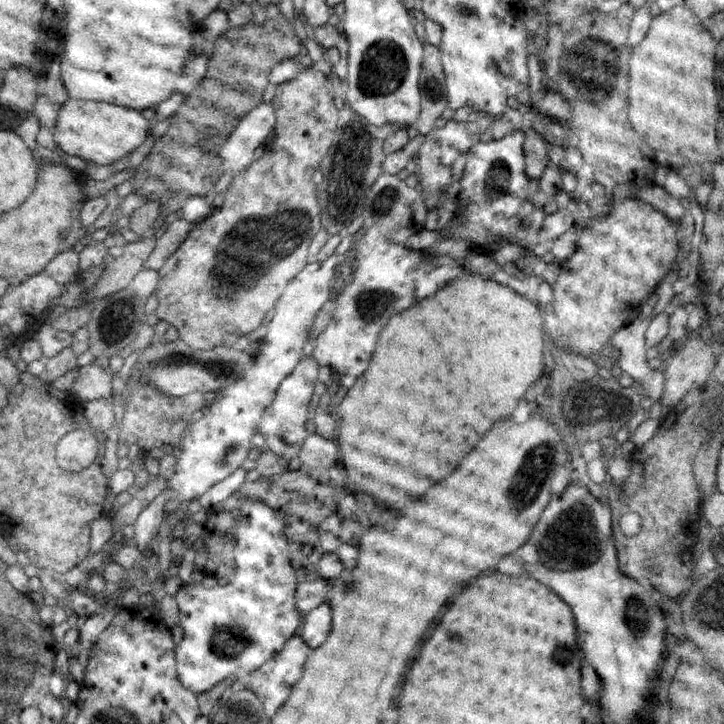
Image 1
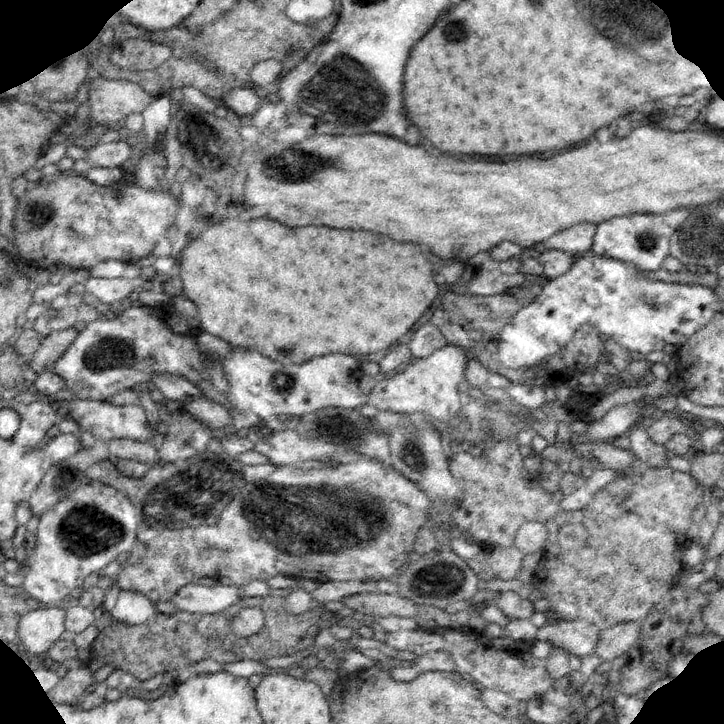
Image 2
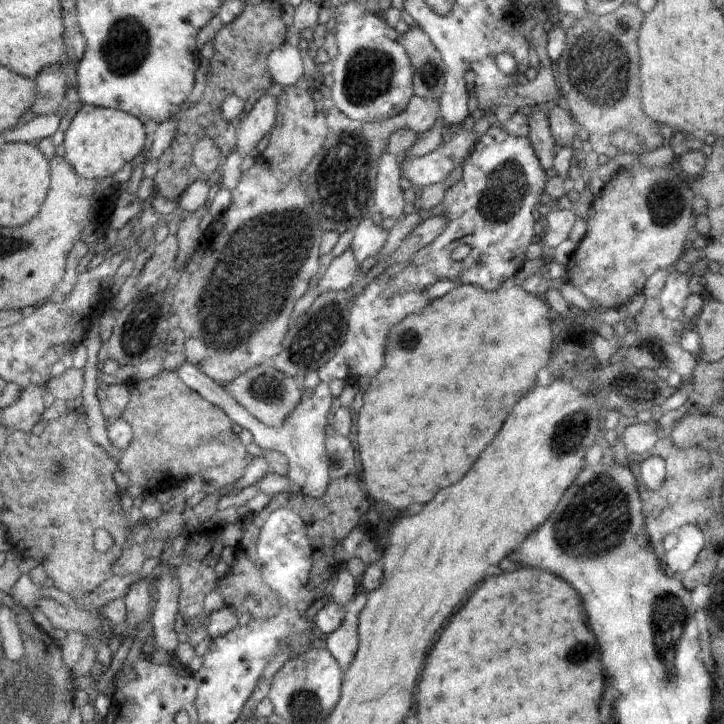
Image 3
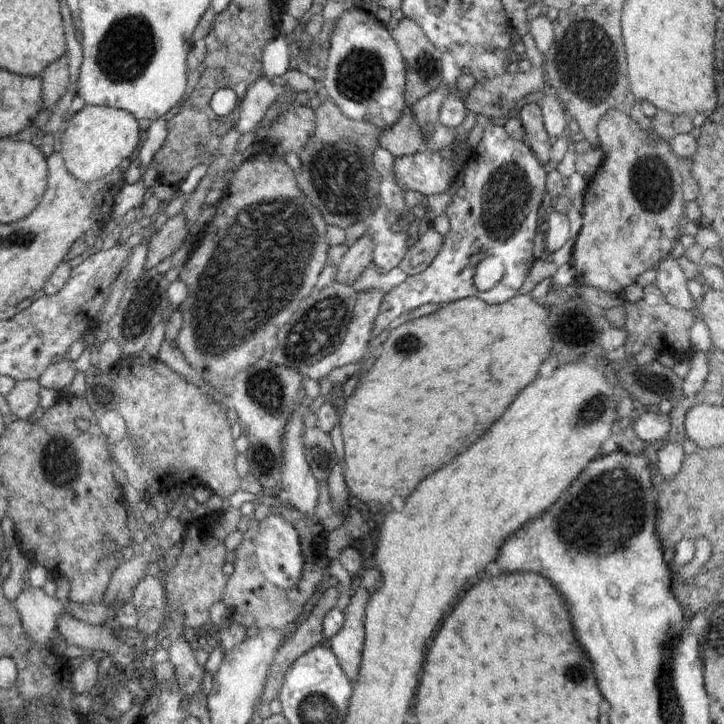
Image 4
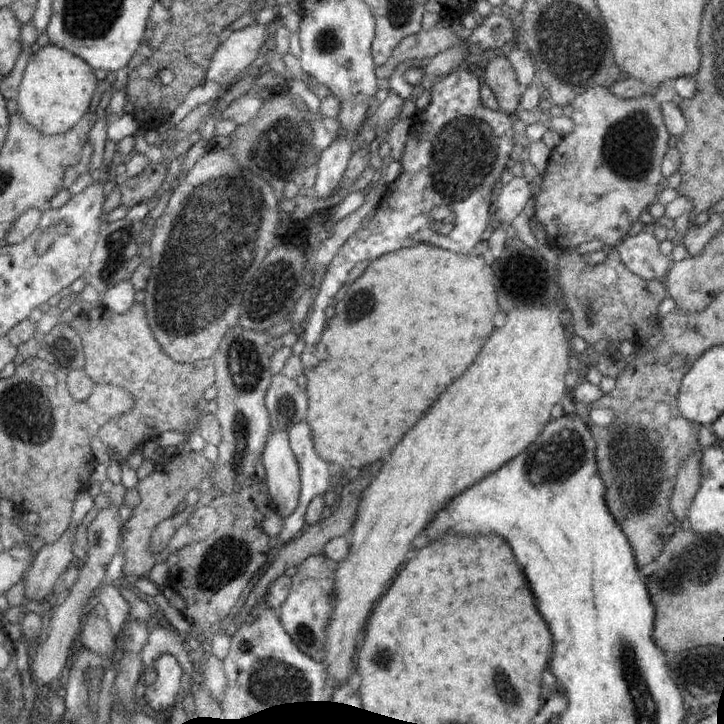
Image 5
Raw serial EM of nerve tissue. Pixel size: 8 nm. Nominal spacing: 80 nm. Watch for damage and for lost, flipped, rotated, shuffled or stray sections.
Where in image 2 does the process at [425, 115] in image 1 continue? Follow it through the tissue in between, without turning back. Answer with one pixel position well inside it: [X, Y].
[59, 480]

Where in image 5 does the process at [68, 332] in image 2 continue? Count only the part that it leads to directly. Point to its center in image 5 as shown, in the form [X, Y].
[503, 80]

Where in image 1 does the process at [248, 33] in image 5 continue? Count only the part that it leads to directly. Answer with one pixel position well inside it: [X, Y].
[236, 155]

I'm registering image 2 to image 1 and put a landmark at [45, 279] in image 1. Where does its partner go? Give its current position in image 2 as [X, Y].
[458, 665]

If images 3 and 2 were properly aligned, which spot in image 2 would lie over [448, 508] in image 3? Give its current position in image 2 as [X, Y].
[408, 223]

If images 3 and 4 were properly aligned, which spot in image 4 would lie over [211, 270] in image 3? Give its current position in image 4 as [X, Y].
[211, 254]

